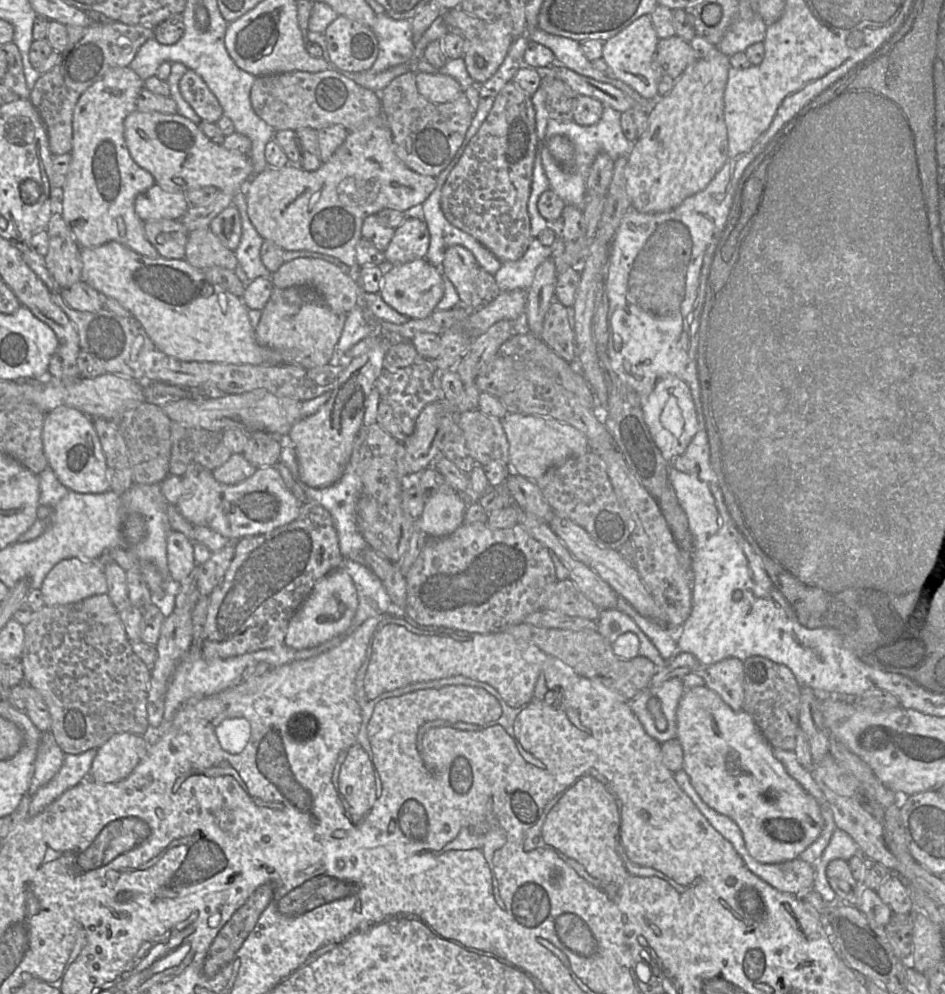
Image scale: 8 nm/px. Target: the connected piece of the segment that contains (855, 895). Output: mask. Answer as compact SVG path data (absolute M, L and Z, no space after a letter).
M832 860L826 868L826 876L837 897L843 899L846 904L858 905L864 887L853 877L847 861Z

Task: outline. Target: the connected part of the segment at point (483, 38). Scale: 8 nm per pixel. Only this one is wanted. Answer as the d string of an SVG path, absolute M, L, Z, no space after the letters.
M511 16L486 22L478 37L465 41L463 60L479 86L490 79L505 60L514 41Z

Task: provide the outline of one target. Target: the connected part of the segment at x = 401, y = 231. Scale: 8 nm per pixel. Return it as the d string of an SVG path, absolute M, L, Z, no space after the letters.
M421 216L407 217L395 229L394 236L384 250L385 262L399 265L426 257L430 234Z

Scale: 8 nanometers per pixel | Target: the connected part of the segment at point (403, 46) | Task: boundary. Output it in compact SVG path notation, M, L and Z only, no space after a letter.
M376 14L372 30L378 40L379 53L367 71L380 73L412 58L414 41L410 20L395 20L385 14Z

